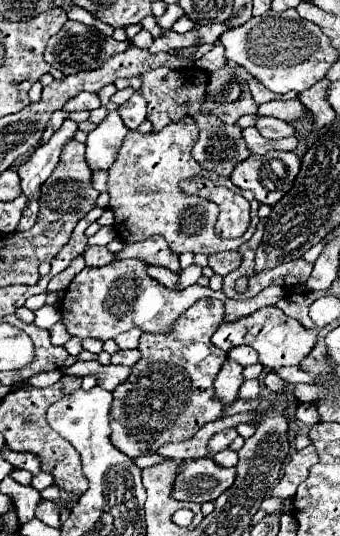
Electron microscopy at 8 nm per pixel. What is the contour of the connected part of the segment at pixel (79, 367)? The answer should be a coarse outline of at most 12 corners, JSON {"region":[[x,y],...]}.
{"region":[[98,360],[66,368],[64,374],[94,374],[98,386],[114,390],[128,380],[130,370]]}

